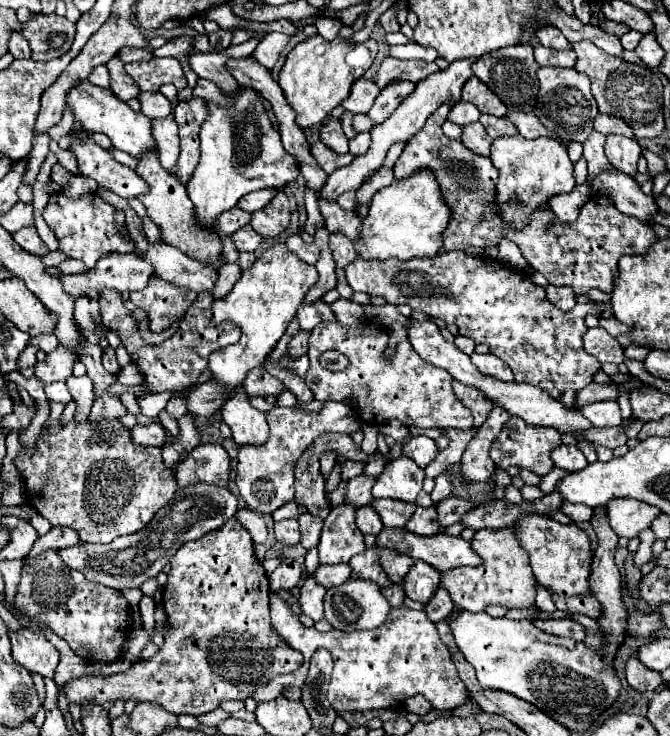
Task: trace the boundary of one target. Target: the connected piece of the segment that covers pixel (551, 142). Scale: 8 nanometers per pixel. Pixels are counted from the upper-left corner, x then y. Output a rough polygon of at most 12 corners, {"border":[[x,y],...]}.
{"border":[[550,136],[496,138],[490,160],[506,226],[576,186]]}

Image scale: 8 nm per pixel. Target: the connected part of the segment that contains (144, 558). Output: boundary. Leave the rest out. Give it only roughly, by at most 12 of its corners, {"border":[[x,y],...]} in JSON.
{"border":[[176,490],[144,530],[58,550],[70,570],[140,588],[182,544],[222,528],[236,496]]}

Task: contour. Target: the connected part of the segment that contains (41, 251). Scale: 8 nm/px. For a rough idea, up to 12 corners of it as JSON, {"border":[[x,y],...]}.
{"border":[[34,226],[16,230],[14,242],[30,254],[44,256],[42,244]]}

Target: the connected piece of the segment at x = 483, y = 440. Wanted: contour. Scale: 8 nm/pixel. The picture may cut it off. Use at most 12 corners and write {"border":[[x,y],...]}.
{"border":[[494,404],[462,456],[464,478],[488,480],[496,470],[490,446],[508,410]]}

